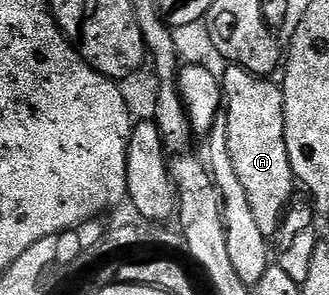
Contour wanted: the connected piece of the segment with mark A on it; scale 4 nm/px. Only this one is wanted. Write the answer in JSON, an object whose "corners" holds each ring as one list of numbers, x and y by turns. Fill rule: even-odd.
{"corners":[[229,64,228,70,222,73,223,86,223,112,226,113,228,124,228,146,230,147,230,160,234,162,234,171,246,190,246,199,250,203,250,212,258,222,262,235,275,238,280,232,280,223,288,211,289,204,294,196,298,182,292,174,290,155,286,155,286,131,284,130,284,90,268,77,258,77,249,69,241,65]]}

